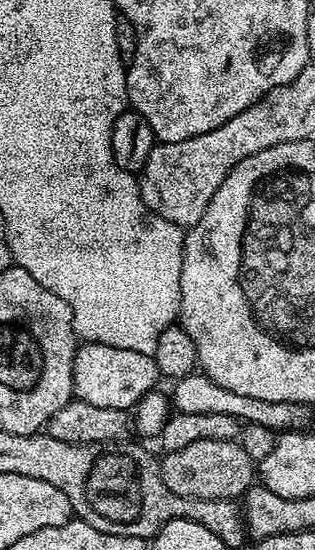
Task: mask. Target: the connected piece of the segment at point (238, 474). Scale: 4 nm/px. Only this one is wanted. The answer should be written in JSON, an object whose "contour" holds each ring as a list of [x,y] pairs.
{"contour":[[[199,440],[192,441],[178,451],[168,452],[160,460],[163,485],[171,493],[183,497],[203,497],[204,499],[240,500],[255,483],[255,464],[247,453],[243,453],[240,442]]]}

